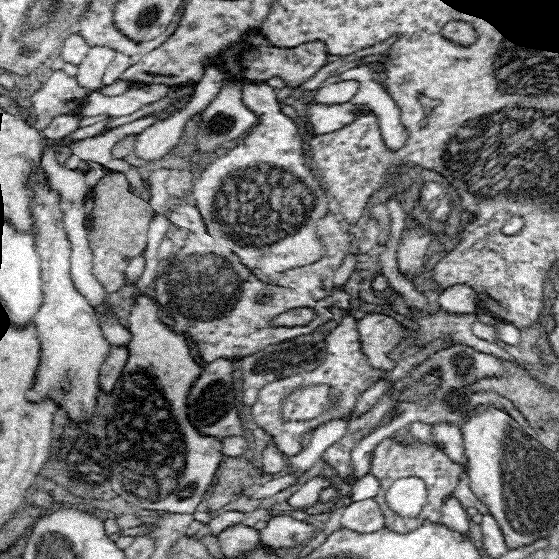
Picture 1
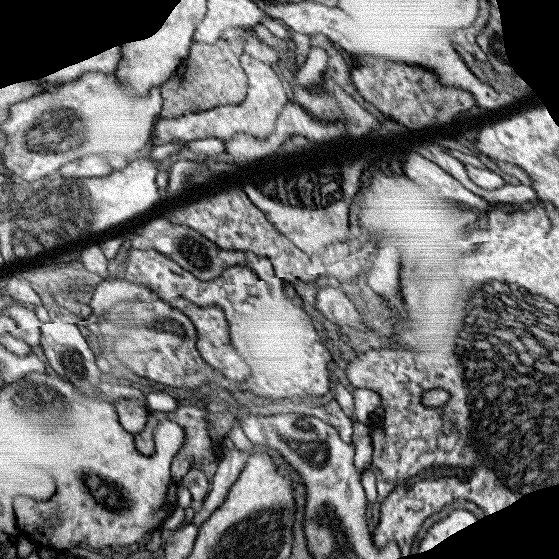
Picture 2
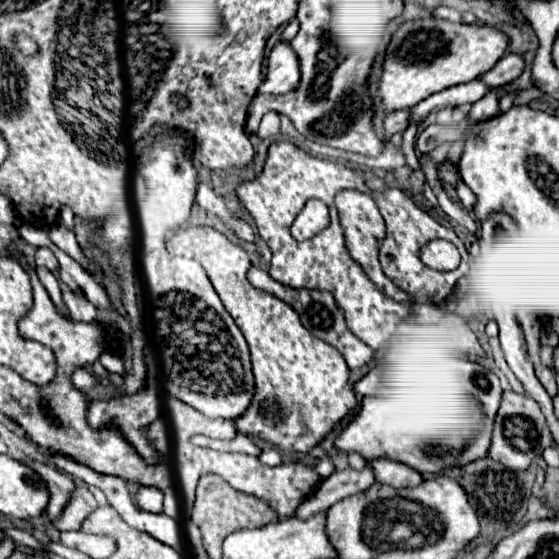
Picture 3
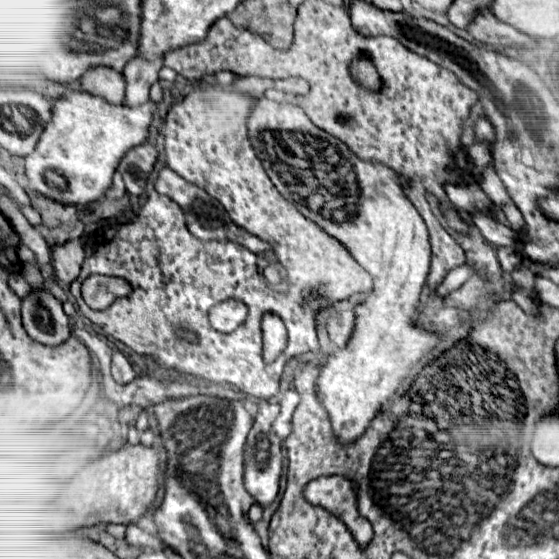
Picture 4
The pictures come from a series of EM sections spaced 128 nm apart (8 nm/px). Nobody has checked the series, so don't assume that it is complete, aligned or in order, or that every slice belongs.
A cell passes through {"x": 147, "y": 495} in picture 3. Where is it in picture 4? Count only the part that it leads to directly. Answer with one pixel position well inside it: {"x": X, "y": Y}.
{"x": 385, "y": 0}

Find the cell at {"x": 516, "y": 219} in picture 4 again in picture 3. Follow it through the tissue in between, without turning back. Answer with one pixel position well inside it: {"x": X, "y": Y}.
{"x": 52, "y": 287}

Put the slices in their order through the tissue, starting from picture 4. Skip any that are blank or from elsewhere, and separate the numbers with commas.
4, 3, 2, 1

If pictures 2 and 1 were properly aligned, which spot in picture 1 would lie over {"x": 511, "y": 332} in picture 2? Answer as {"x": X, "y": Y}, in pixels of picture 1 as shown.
{"x": 504, "y": 145}

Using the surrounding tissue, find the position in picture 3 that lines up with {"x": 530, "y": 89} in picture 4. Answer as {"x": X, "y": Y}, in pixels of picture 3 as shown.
{"x": 4, "y": 407}

